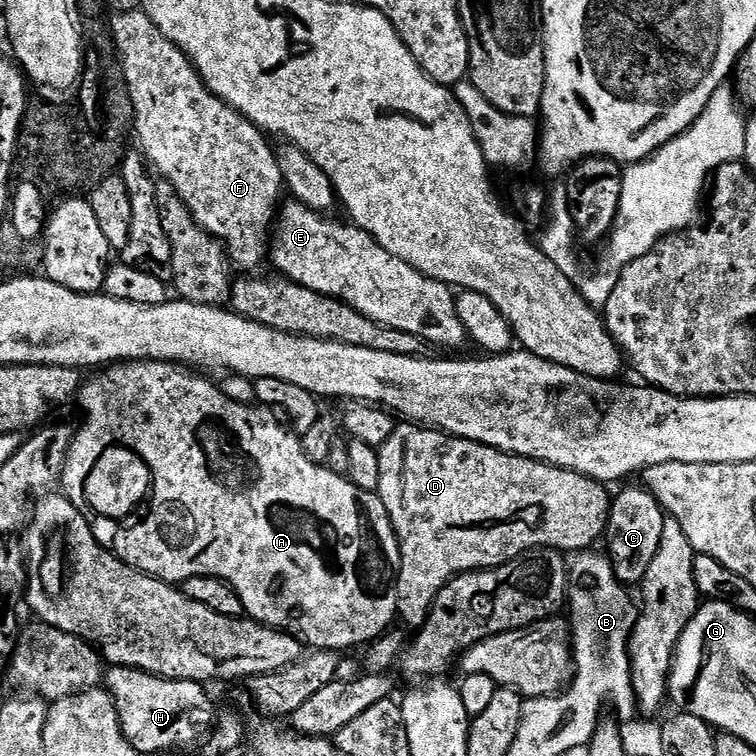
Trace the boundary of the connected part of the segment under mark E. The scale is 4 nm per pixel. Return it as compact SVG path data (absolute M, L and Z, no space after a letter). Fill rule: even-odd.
M296 199L281 203L274 227L270 233L270 262L276 266L281 277L293 280L295 284L306 286L306 290L314 290L318 294L332 296L354 310L366 314L374 322L387 328L402 330L406 334L414 334L427 345L437 344L440 348L460 348L466 344L466 333L462 326L462 318L458 318L456 296L447 284L438 282L402 262L402 258L394 258L390 250L383 248L370 234L357 228L351 222L339 224L327 215L307 208Z

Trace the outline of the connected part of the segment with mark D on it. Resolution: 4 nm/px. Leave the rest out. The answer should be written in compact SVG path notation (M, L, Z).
M415 422L397 423L378 451L378 495L388 507L388 517L400 547L400 570L394 585L396 614L412 630L418 630L428 621L428 611L437 594L463 573L496 568L517 560L533 548L556 548L565 554L576 554L589 549L599 536L601 539L605 535L612 496L601 481L591 480L574 470L500 452Z

